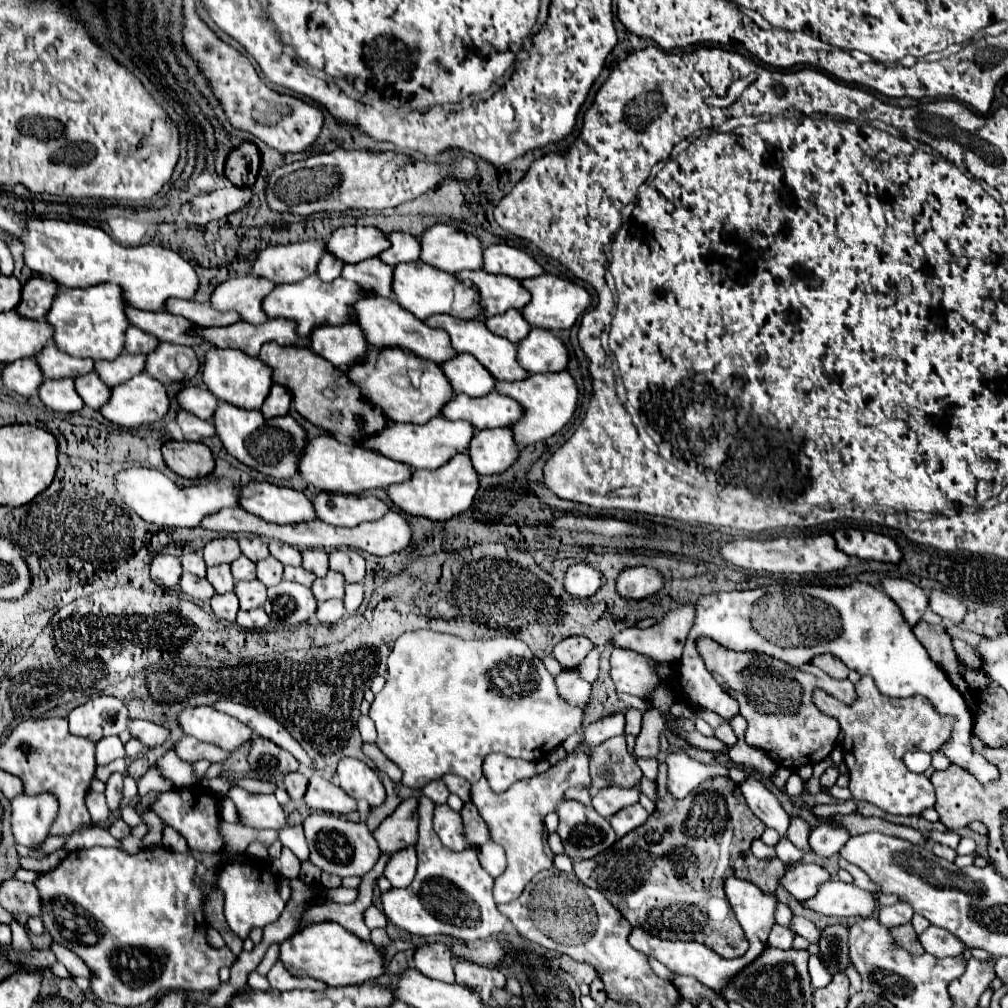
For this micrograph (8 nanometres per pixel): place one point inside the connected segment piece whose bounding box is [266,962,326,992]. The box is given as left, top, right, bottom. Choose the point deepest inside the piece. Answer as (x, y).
(279, 977)

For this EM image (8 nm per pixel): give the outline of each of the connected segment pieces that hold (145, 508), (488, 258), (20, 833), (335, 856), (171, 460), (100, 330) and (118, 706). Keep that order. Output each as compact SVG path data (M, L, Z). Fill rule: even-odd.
M128 468L114 476L114 488L128 510L136 512L142 520L158 526L186 526L194 528L206 514L222 508L236 506L238 488L230 482L198 482L192 486L176 486L168 476L154 468Z
M496 244L488 246L484 250L484 272L490 274L504 274L516 280L526 280L526 278L536 278L544 270L522 250L506 246L506 244Z
M24 794L10 800L12 806L12 834L14 840L22 846L36 846L46 840L46 830L50 830L50 822L54 822L54 814L58 812L58 802L48 794L38 794L36 798L24 798Z
M324 812L324 814L310 814L302 826L310 848L308 860L328 874L336 874L340 878L364 876L380 858L378 844L374 842L374 836L366 828L366 824L356 824Z
M170 440L162 448L168 468L172 468L182 478L204 478L214 472L214 456L210 448L202 442L176 442Z
M96 284L88 288L58 288L52 308L46 314L46 322L54 328L52 342L58 350L74 358L114 360L122 354L122 334L130 326L124 316L126 304L118 286Z
M98 696L78 708L68 716L70 734L98 742L106 736L118 736L128 726L128 710L122 700L114 696Z

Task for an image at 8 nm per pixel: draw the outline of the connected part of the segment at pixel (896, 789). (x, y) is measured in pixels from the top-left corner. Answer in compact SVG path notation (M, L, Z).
M860 678L856 682L856 700L852 704L842 704L834 698L830 698L824 690L814 690L814 704L834 718L838 718L840 728L846 732L842 740L844 748L844 762L848 766L850 774L850 790L854 800L866 800L874 806L890 812L890 814L902 814L902 816L920 816L926 808L932 808L934 798L934 786L924 774L913 773L902 762L902 756L912 750L922 752L934 752L950 734L950 718L942 718L926 698L886 698L878 694L878 688L874 686L874 680Z

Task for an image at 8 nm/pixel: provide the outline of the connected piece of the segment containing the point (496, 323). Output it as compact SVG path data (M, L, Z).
M508 310L506 314L486 318L484 324L490 332L510 338L510 342L514 342L514 344L520 342L522 338L526 338L526 334L530 332L530 324L522 318L522 314L518 310Z

